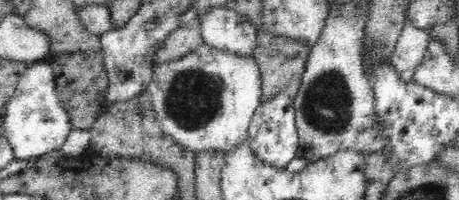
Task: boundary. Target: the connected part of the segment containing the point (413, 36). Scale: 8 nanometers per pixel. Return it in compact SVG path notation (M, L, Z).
M406 20L390 61L402 81L412 82L416 68L426 57L431 40L428 31L418 29Z

